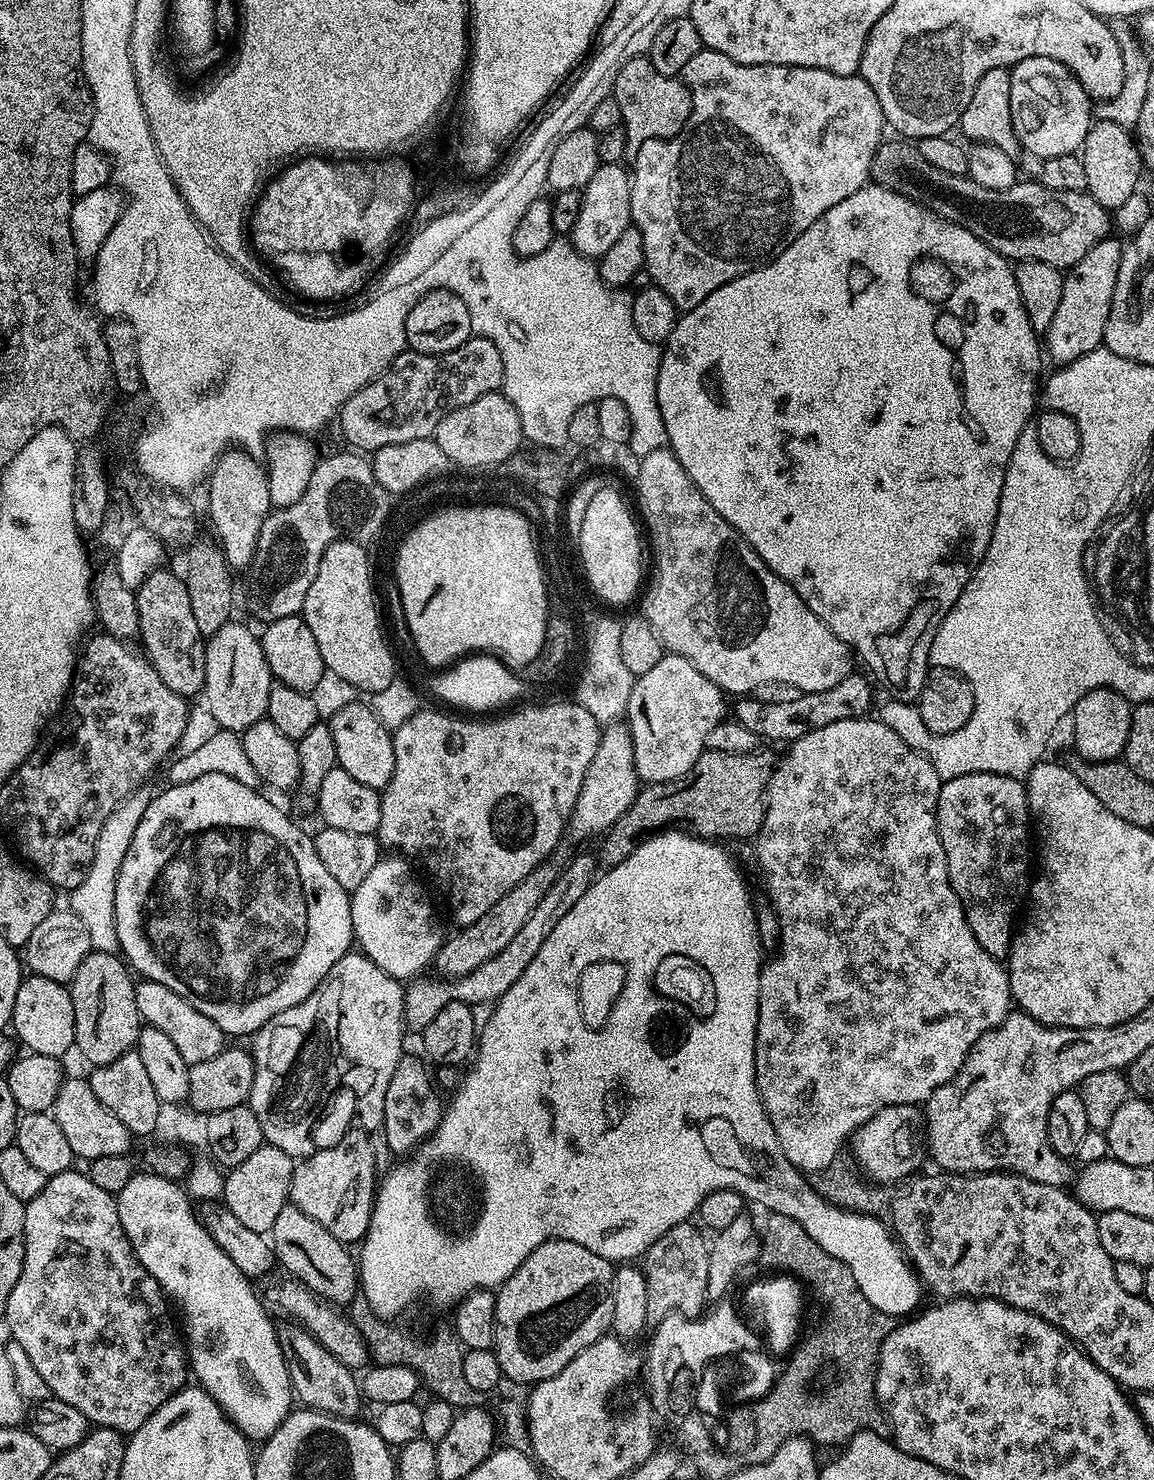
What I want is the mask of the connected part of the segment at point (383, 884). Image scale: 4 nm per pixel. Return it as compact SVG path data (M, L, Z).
M399 854L381 855L362 886L350 894L352 935L359 951L401 982L419 977L423 973L420 971L435 961L436 952L446 939L446 931L436 921L436 912L411 867Z

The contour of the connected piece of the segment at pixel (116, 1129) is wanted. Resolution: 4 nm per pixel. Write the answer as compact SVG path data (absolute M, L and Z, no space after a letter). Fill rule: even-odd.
M65 1079L64 1085L60 1087L60 1093L56 1099L54 1115L58 1126L62 1126L62 1131L70 1141L70 1150L73 1157L80 1156L85 1162L91 1162L106 1155L124 1156L128 1151L127 1148L134 1143L134 1137L122 1122L90 1090L87 1079L72 1080Z

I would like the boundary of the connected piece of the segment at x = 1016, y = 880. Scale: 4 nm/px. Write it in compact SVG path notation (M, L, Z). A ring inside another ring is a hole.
M962 772L954 778L943 781L938 794L938 806L936 807L936 825L938 826L938 834L942 842L942 850L946 850L946 866L948 867L948 877L952 883L954 894L958 894L958 898L964 907L966 914L966 922L970 926L970 934L974 934L974 938L978 938L978 946L982 946L982 950L986 950L986 954L990 954L996 960L1001 962L1007 961L1008 951L1012 949L1012 938L1014 929L1018 924L1018 916L1016 920L1016 911L1020 908L1020 903L1025 903L1026 897L1030 892L1030 872L1028 876L1028 832L1030 836L1030 813L1028 811L1028 790L1023 779L1015 776L1003 776L1002 774L992 774L991 772Z

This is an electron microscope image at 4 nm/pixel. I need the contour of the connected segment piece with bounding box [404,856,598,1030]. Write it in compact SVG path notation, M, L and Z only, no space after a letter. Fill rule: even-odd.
M574 857L572 865L565 872L563 869L557 875L554 886L550 886L550 890L546 890L546 898L542 898L542 902L538 902L538 906L534 906L534 914L530 914L530 918L526 918L522 930L518 930L518 934L514 934L514 942L508 943L506 950L502 950L502 954L494 954L494 958L490 958L490 962L482 962L482 966L478 966L478 970L465 976L435 978L436 980L413 979L404 990L405 1025L409 1029L424 1029L430 1022L430 1018L434 1018L434 1014L438 1014L438 1010L442 1010L442 1006L446 1006L446 1002L451 1000L461 1000L471 1005L478 1003L491 1005L500 1000L502 994L506 994L506 990L510 990L510 986L514 986L514 982L518 982L518 978L522 978L522 970L526 970L526 966L530 966L530 962L534 962L534 954L538 954L538 950L542 950L542 942L546 942L546 938L550 938L550 930L554 930L554 926L558 926L559 920L566 914L570 914L570 906L574 906L574 902L578 902L578 898L582 898L582 894L586 894L586 890L591 886L592 881L597 879L597 876L594 857Z

